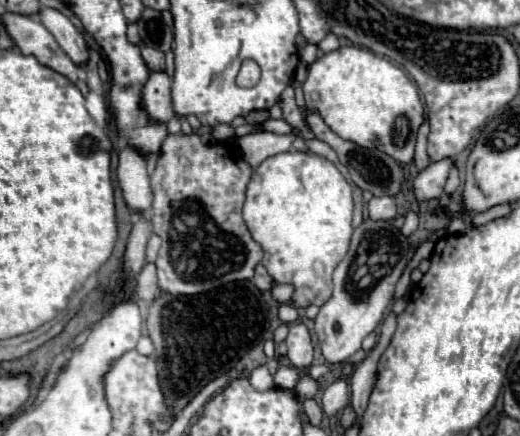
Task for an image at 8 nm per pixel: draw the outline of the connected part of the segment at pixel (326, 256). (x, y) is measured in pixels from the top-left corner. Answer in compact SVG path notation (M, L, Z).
M281 152L263 160L247 184L243 220L253 240L263 248L261 264L277 284L295 286L293 304L307 308L309 304L323 306L331 296L331 276L335 266L345 258L353 234L353 188L343 178L339 168L323 156L309 152Z

